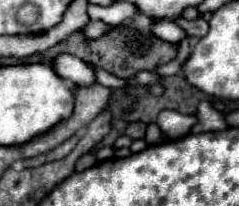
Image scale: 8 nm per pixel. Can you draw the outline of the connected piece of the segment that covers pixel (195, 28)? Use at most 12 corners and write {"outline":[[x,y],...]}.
{"outline":[[177,17],[175,23],[189,37],[203,37],[209,23],[203,17],[187,21]]}

